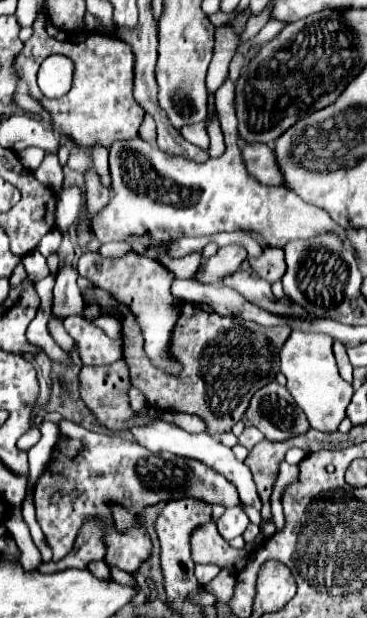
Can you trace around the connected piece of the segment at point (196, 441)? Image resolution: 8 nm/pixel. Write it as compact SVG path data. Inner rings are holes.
M152 420L144 426L134 426L132 430L132 436L138 444L146 446L150 452L172 452L176 456L188 456L188 458L194 458L194 460L204 460L204 464L212 464L212 468L216 468L220 474L224 474L236 488L238 488L238 494L240 494L240 500L254 506L256 510L260 510L262 502L260 502L260 496L256 492L256 484L252 480L252 474L250 474L250 468L244 464L244 462L238 462L232 454L230 448L222 446L214 436L210 434L188 434L186 430L178 428L176 424L172 422L164 422L164 420Z

